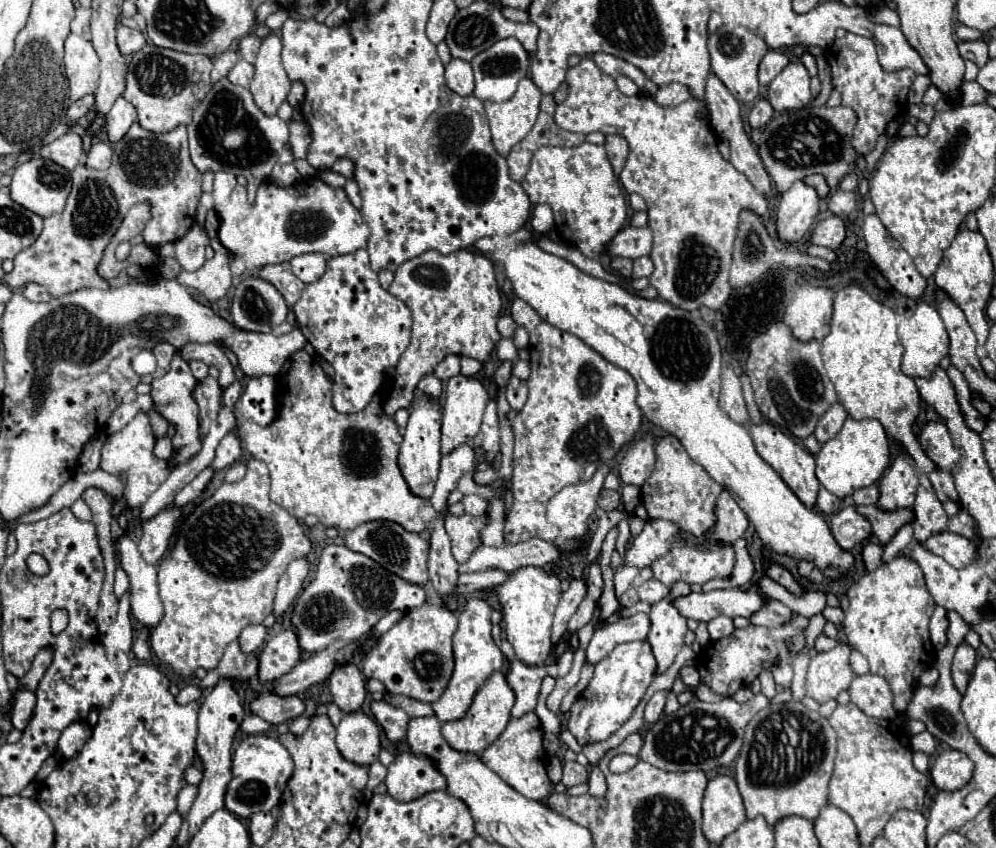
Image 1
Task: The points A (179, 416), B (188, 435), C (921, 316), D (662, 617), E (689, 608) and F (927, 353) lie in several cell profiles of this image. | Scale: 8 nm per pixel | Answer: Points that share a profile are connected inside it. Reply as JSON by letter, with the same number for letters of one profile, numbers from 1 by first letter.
{"A":1,"B":1,"C":2,"D":3,"E":4,"F":2}

